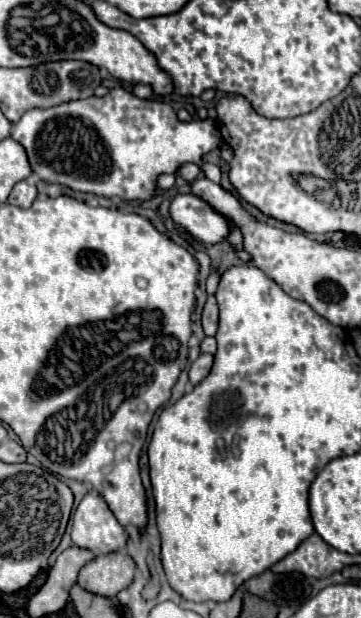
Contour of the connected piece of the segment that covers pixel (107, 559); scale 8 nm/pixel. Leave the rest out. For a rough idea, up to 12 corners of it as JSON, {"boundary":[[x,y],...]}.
{"boundary":[[125,551],[89,561],[77,583],[113,597],[131,585],[135,561]]}

